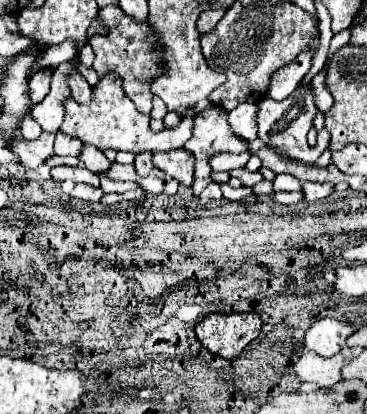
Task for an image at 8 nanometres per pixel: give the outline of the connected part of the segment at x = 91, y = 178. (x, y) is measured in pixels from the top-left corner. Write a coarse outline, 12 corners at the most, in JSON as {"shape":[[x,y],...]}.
{"shape":[[54,167],[56,181],[86,181],[94,187],[100,179],[84,167]]}

